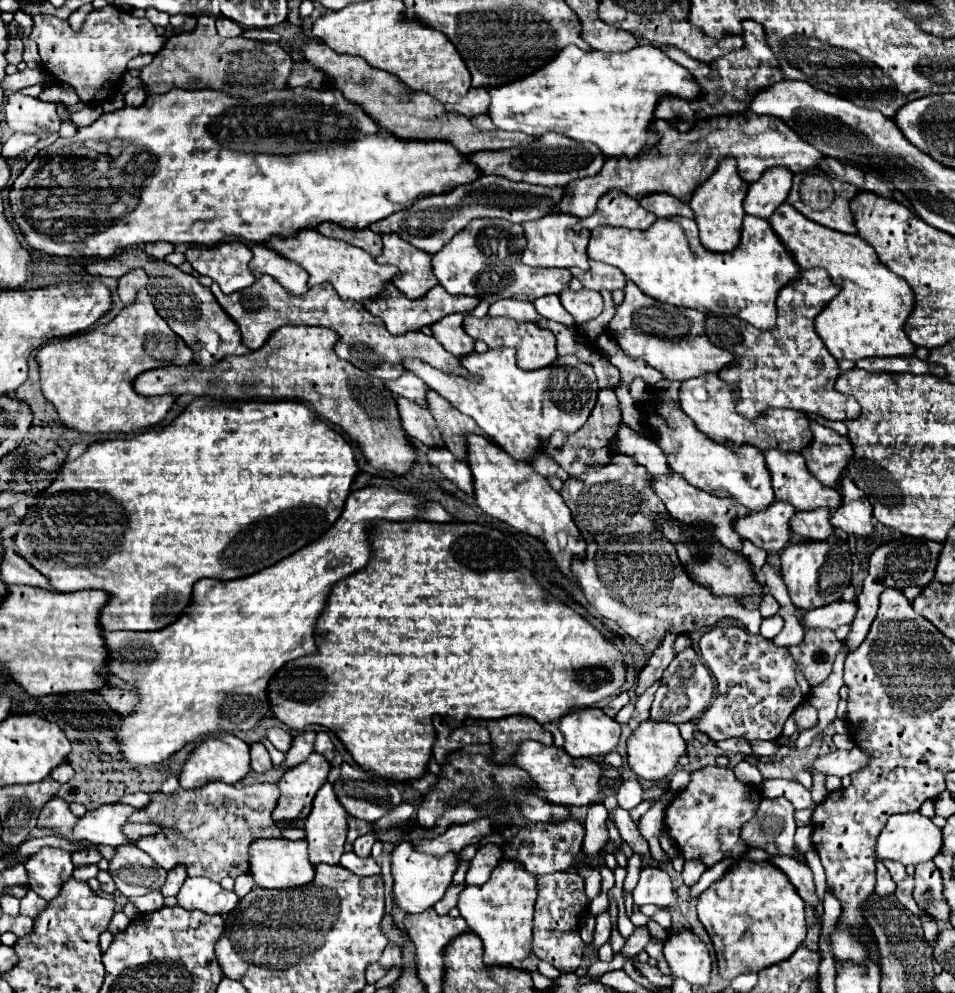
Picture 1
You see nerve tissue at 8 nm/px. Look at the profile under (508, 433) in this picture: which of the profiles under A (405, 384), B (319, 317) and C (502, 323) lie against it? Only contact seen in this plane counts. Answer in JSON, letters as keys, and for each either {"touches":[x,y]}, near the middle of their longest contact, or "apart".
{"A":{"touches":[420,378]},"B":{"touches":[437,367]},"C":{"touches":[516,360]}}

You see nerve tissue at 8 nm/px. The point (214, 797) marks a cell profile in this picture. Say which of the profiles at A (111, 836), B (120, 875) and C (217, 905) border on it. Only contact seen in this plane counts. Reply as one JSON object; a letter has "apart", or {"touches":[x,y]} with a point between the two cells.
{"A":{"touches":[131,815]},"B":{"touches":[157,862]},"C":{"touches":[197,876]}}

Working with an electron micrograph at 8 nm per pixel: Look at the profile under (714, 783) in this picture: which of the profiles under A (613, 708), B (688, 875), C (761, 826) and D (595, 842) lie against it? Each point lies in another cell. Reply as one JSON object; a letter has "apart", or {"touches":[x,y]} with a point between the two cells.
{"A":"apart","B":{"touches":[699,859]},"C":{"touches":[746,823]},"D":"apart"}

